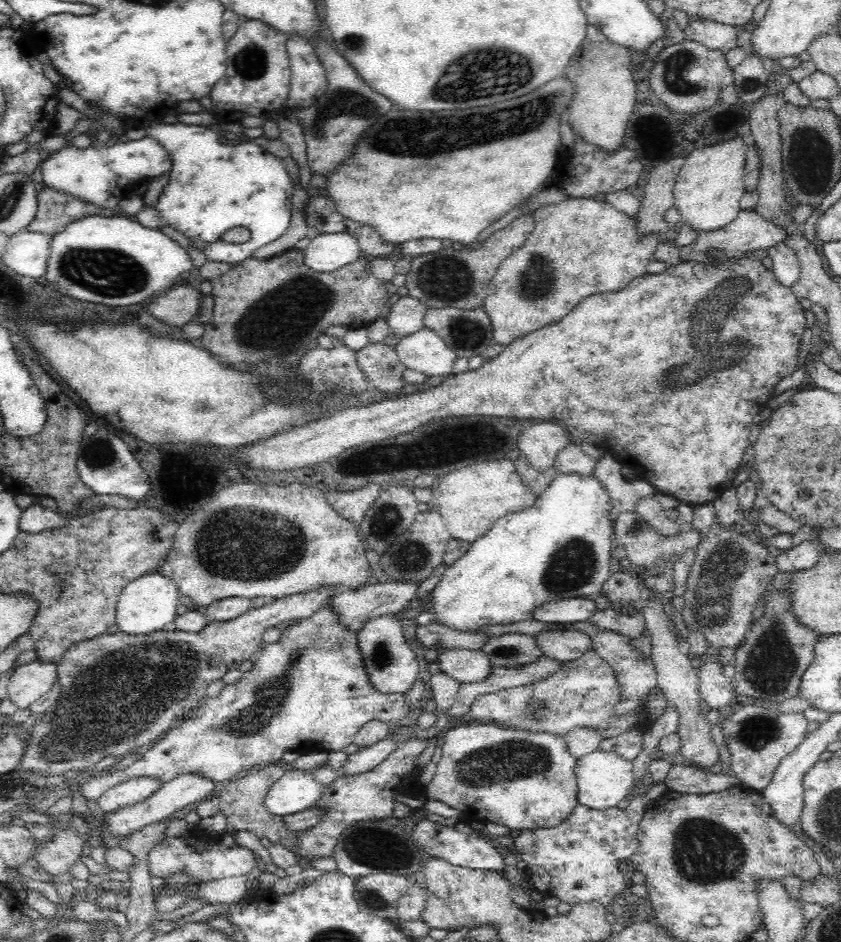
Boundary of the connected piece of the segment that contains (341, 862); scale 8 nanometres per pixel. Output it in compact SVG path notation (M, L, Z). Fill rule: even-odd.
M348 826L339 837L338 843L333 852L334 860L337 862L337 870L342 871L346 876L357 879L363 876L380 873L382 870L387 873L400 873L412 877L414 872L423 868L424 862L420 858L418 846L412 842L402 828L399 826L384 826L384 830L376 826L368 826L368 830L362 830L358 826ZM366 838L372 838L372 842L364 842Z

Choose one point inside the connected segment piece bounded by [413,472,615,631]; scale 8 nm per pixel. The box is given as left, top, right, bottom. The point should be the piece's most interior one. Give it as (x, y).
(560, 548)

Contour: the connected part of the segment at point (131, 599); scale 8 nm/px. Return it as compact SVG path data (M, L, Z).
M157 571L144 574L129 582L119 594L115 624L120 631L129 635L148 635L158 632L177 617L176 608L180 603L178 600L180 597L181 594L173 580Z

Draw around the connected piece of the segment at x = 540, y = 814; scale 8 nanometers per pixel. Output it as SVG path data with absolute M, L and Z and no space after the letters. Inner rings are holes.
M481 723L449 728L444 736L442 758L436 774L426 786L431 800L444 802L461 812L461 827L471 823L494 823L512 830L536 830L560 826L578 805L576 782L577 759L570 754L566 741L548 732L500 728Z

